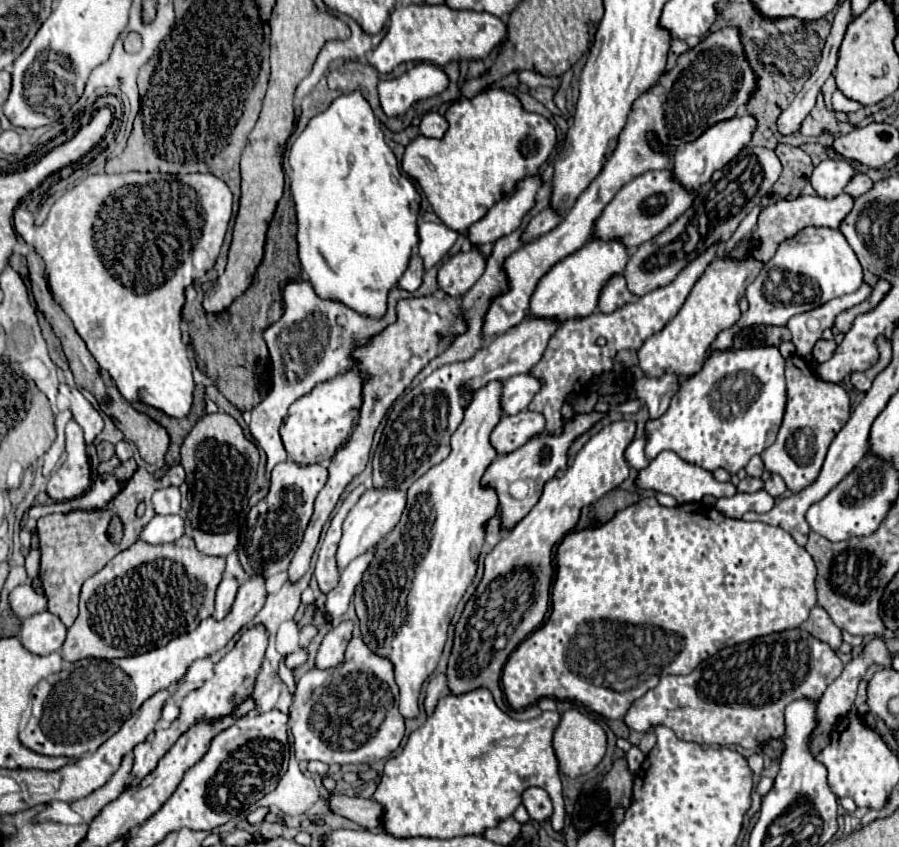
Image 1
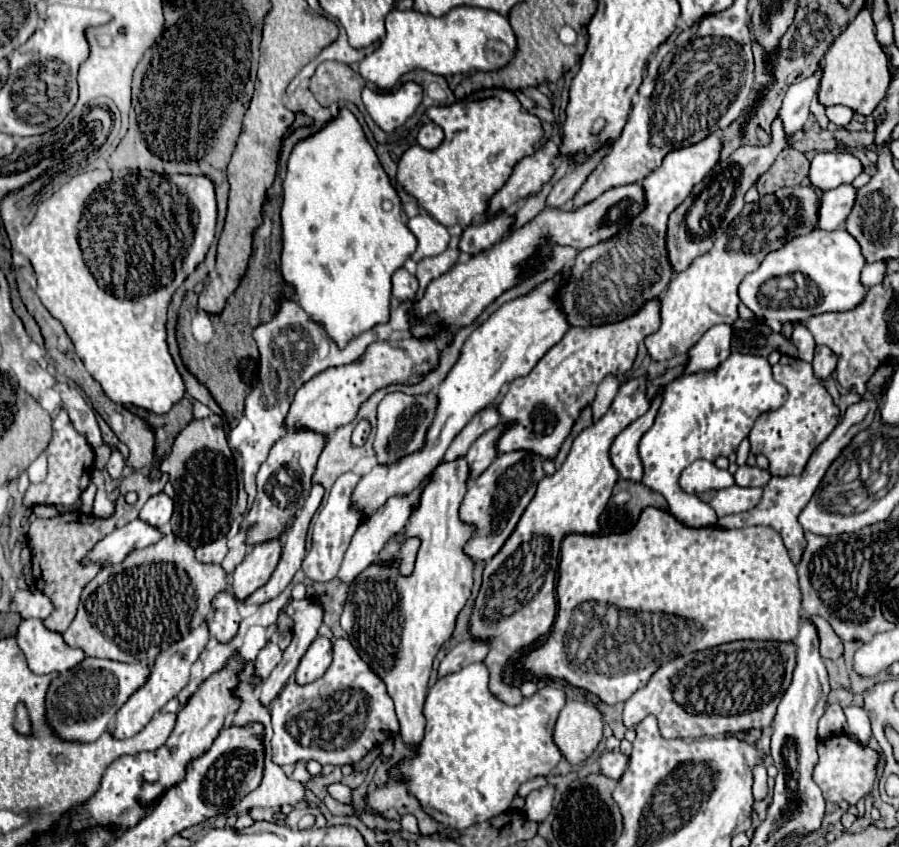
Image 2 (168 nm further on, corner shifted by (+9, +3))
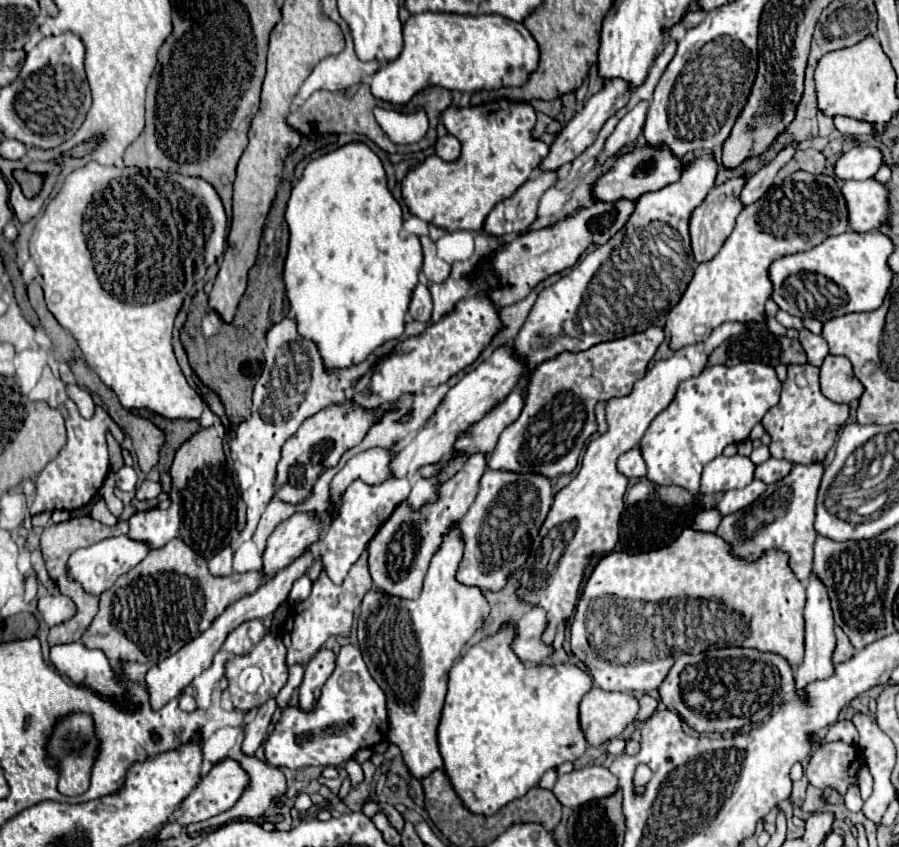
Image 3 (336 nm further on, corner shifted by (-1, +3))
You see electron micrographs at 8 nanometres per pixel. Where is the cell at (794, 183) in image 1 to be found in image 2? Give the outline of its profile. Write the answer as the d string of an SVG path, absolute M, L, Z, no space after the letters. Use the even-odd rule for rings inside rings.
M785 147L773 167L769 167L769 171L765 175L759 177L757 181L757 189L759 195L767 195L777 191L779 187L793 187L793 185L801 185L801 181L809 175L809 161L803 153L799 153L793 147Z

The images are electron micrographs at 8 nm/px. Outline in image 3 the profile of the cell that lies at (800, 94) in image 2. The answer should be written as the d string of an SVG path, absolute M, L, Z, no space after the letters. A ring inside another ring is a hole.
M797 141L789 143L787 147L783 147L783 149L777 153L775 159L771 159L767 165L763 165L763 167L747 181L747 185L743 187L743 191L741 191L741 195L739 195L739 199L743 201L743 205L751 205L751 203L755 203L761 195L765 195L765 191L773 185L775 175L779 173L779 169L795 155L797 147L799 147Z

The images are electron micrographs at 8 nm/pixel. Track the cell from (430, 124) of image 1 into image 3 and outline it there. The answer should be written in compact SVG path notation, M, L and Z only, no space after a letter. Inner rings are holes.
M447 133L447 135L443 135L443 137L437 139L437 143L435 143L435 155L439 155L441 159L455 161L459 157L459 153L461 153L461 143L459 143L457 137L453 137L453 135Z

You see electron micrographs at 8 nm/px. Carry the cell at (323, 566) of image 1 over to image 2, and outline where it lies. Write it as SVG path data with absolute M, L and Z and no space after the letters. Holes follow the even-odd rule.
M355 473L341 475L335 481L325 507L321 507L321 511L317 515L317 521L315 521L315 527L313 527L313 545L311 545L311 551L307 553L307 557L303 561L303 571L311 581L331 581L337 575L337 571L341 567L341 561L343 561L343 555L345 555L345 551L351 543L351 537L355 535L357 527L365 519L365 515L361 511L357 511L353 507L353 501L351 501L355 485L357 485L357 475Z

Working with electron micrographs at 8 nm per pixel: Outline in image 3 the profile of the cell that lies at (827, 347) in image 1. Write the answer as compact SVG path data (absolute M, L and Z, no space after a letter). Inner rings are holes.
M827 355L821 365L821 393L835 403L851 403L863 393L863 385L855 379L851 363L843 355Z

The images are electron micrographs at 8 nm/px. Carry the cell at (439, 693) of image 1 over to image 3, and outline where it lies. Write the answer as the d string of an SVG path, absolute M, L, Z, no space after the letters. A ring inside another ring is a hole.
M531 609L527 615L523 615L517 625L515 625L515 639L511 641L511 651L527 661L527 663L535 663L545 659L551 653L551 647L539 643L539 635L545 627L547 619L545 619L545 611L543 609Z

